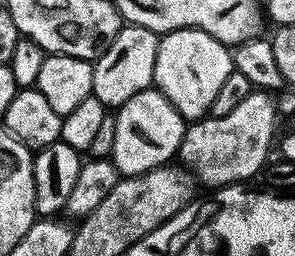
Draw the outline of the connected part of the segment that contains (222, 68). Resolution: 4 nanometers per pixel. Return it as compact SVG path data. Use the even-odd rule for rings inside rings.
M198 28L166 32L157 41L153 84L186 122L196 122L210 115L215 94L219 94L223 82L227 82L234 70L230 45L211 38L211 34Z

